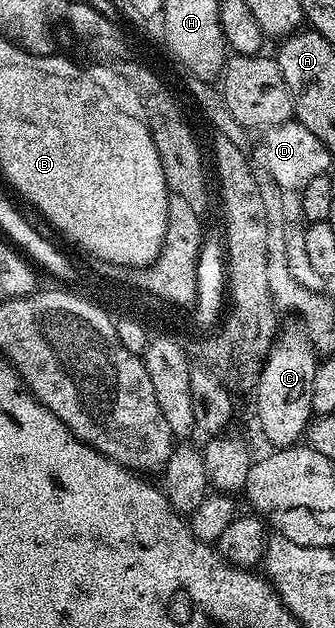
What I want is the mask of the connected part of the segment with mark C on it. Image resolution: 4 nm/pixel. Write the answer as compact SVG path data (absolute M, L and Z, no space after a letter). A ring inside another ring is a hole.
M293 323L279 330L276 342L264 361L264 370L254 382L256 389L256 417L260 420L260 429L272 447L295 445L305 436L306 430L313 420L312 396L314 395L314 371L318 364L318 353L307 333L299 324Z

